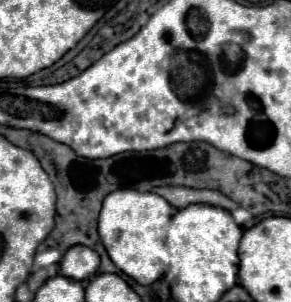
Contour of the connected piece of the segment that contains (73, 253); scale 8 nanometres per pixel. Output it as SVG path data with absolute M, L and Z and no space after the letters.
M74 245L64 253L64 259L60 261L60 275L84 281L98 273L100 257L94 249L86 245Z

